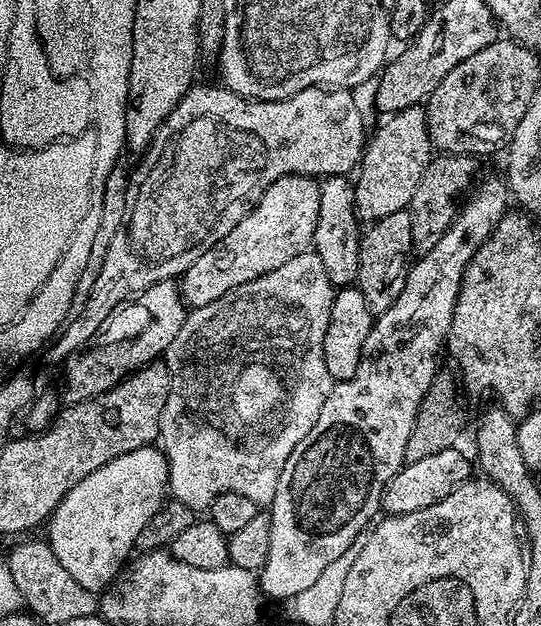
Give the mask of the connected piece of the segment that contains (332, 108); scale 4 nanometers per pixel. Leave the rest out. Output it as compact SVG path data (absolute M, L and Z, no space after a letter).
M217 85L217 87L198 86L191 86L190 90L184 93L184 97L176 105L176 109L172 109L172 113L168 113L168 117L158 126L158 132L154 134L154 140L150 142L150 146L141 152L139 159L142 160L139 161L138 168L129 172L130 188L126 194L124 225L120 229L116 229L116 237L112 237L112 245L108 245L108 254L104 256L104 266L100 268L100 277L96 277L96 285L92 285L92 293L88 297L88 305L84 309L84 313L73 316L65 324L61 334L49 344L48 352L50 351L52 362L62 365L67 359L77 355L93 340L98 330L101 329L102 323L112 312L118 310L123 303L133 299L135 295L139 295L144 289L148 289L165 279L177 280L179 277L185 276L189 267L192 267L196 260L202 259L204 253L208 253L212 249L212 245L216 245L221 239L228 237L228 233L232 233L232 229L236 229L236 225L240 225L240 221L244 221L244 217L248 217L254 204L260 201L260 197L266 194L266 191L274 185L277 179L284 179L291 175L305 175L307 177L349 176L362 161L362 152L368 142L368 127L367 124L362 123L360 114L357 113L356 106L353 105L353 97L349 90L327 89L325 86L306 87L302 92L298 92L287 99L262 102L256 99L246 99L223 85Z

